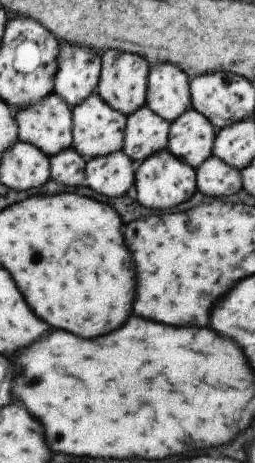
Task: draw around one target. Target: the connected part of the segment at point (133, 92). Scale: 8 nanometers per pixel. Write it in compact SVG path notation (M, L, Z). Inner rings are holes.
M106 51L96 93L112 109L128 117L146 106L148 63L144 57Z

